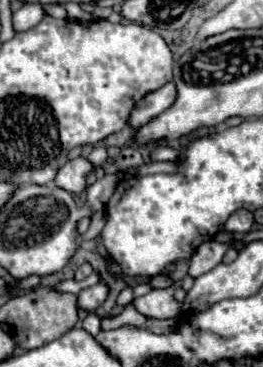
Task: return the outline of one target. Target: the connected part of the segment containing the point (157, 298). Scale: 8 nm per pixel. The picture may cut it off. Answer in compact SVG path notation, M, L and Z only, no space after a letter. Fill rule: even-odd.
M171 286L165 290L153 290L145 296L139 296L135 300L135 308L147 318L157 318L157 320L177 318L181 314L181 302L175 300L173 290L175 288Z

